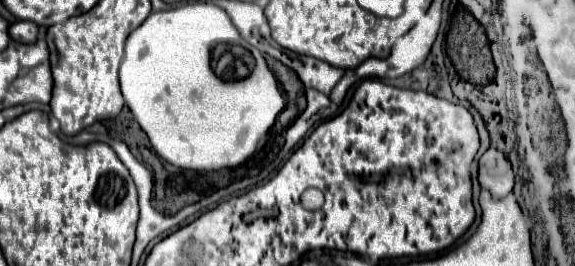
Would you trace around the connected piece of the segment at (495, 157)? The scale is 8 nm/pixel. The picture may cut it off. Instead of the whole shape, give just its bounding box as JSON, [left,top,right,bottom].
[478,148,514,200]

